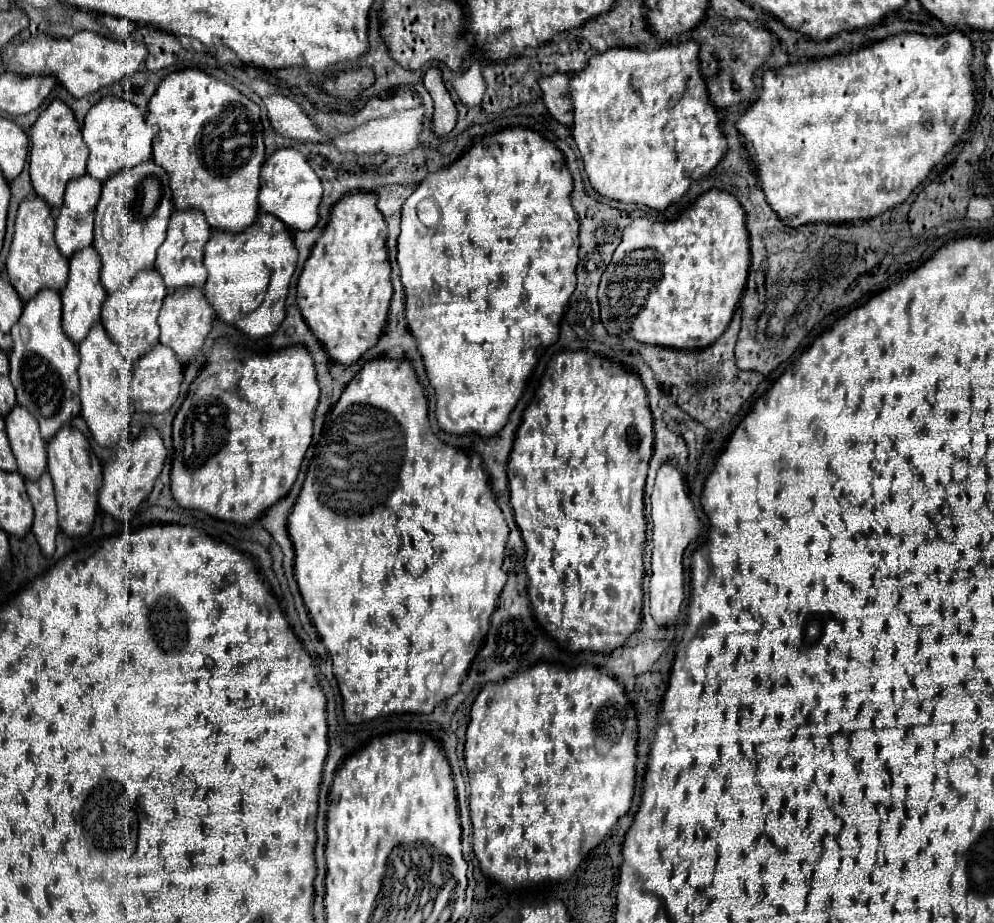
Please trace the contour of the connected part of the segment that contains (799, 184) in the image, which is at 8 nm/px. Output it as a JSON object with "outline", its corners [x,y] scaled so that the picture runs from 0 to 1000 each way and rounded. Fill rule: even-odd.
{"outline":[[[959,33],[951,39],[938,41],[925,36],[904,35],[896,37],[868,54],[856,59],[842,59],[836,63],[826,65],[812,65],[802,69],[792,69],[780,76],[768,78],[768,95],[764,106],[747,121],[747,126],[739,132],[741,143],[749,150],[749,160],[754,165],[756,178],[764,191],[768,202],[768,210],[776,228],[792,241],[790,245],[804,245],[804,243],[818,243],[818,241],[864,241],[876,238],[882,232],[892,230],[912,217],[912,212],[935,191],[935,184],[965,154],[965,150],[975,141],[979,121],[981,121],[981,100],[979,100],[979,85],[975,78],[977,69],[977,43],[967,35]]]}

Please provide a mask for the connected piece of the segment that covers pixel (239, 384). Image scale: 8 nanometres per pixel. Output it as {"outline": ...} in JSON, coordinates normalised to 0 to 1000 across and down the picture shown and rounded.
{"outline":[[[222,366],[214,375],[210,392],[200,403],[196,418],[198,423],[190,423],[174,455],[174,540],[184,550],[204,553],[218,563],[246,570],[291,535],[313,481],[315,446],[321,433],[321,416],[313,386],[305,375],[287,377],[273,386],[252,386]]]}

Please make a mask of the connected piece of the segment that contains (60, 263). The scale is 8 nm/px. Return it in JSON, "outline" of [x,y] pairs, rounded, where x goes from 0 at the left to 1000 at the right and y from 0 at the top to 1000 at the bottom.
{"outline":[[[29,212],[21,219],[17,238],[15,238],[15,254],[11,273],[7,277],[7,299],[15,316],[23,327],[29,327],[39,314],[51,312],[61,316],[67,308],[69,297],[69,282],[61,277],[57,264],[55,264],[55,236],[51,232],[51,225],[43,215]]]}

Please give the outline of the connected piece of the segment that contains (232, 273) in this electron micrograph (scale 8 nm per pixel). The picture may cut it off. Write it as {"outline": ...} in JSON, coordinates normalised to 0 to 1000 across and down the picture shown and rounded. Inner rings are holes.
{"outline":[[[263,230],[244,254],[212,254],[206,267],[206,290],[210,293],[210,301],[204,310],[204,319],[216,334],[218,345],[222,345],[226,351],[236,353],[251,366],[271,364],[279,360],[281,351],[287,347],[287,325],[297,295],[297,284],[299,271],[293,251],[285,245],[285,241],[281,241],[281,236]]]}

